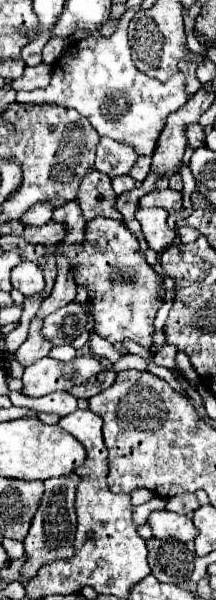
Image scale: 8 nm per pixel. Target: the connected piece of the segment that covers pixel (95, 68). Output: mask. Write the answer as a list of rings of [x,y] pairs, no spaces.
[[[122,17],[120,27],[112,37],[86,37],[72,43],[54,65],[50,85],[36,91],[18,91],[16,101],[76,109],[90,121],[100,137],[132,145],[138,155],[152,155],[156,141],[166,125],[166,117],[188,101],[184,91],[184,75],[176,73],[168,83],[160,83],[138,71],[130,59],[126,27],[128,21]]]

